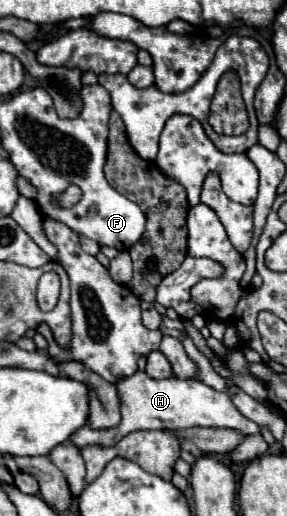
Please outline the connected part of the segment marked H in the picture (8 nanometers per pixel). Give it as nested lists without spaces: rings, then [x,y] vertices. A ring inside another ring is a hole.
[[[135,372],[129,378],[117,380],[117,392],[121,398],[121,422],[115,428],[109,430],[95,430],[85,425],[73,436],[71,442],[79,448],[83,446],[113,446],[123,436],[135,430],[157,430],[157,428],[169,428],[169,430],[181,430],[181,428],[193,428],[193,426],[213,426],[213,428],[233,428],[243,432],[245,436],[257,434],[259,426],[251,420],[247,420],[231,402],[231,398],[225,392],[217,392],[197,380],[183,380],[183,378],[169,378],[169,380],[153,380],[145,372]]]

